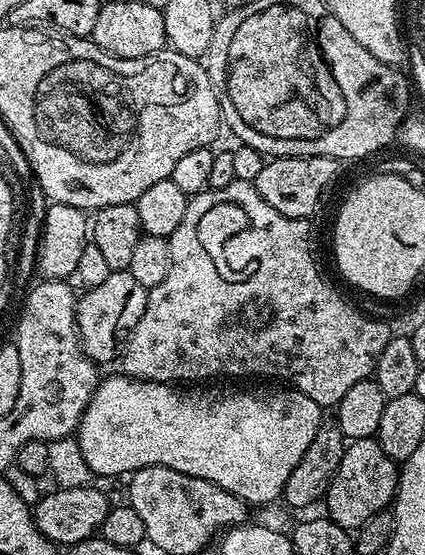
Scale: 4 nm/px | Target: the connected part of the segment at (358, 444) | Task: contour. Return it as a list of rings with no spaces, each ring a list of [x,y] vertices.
[[[375,437],[348,441],[344,446],[342,461],[338,463],[338,471],[328,484],[326,516],[338,527],[355,531],[370,519],[370,515],[378,515],[378,511],[389,508],[393,504],[398,484],[398,465],[382,451],[380,442]]]

